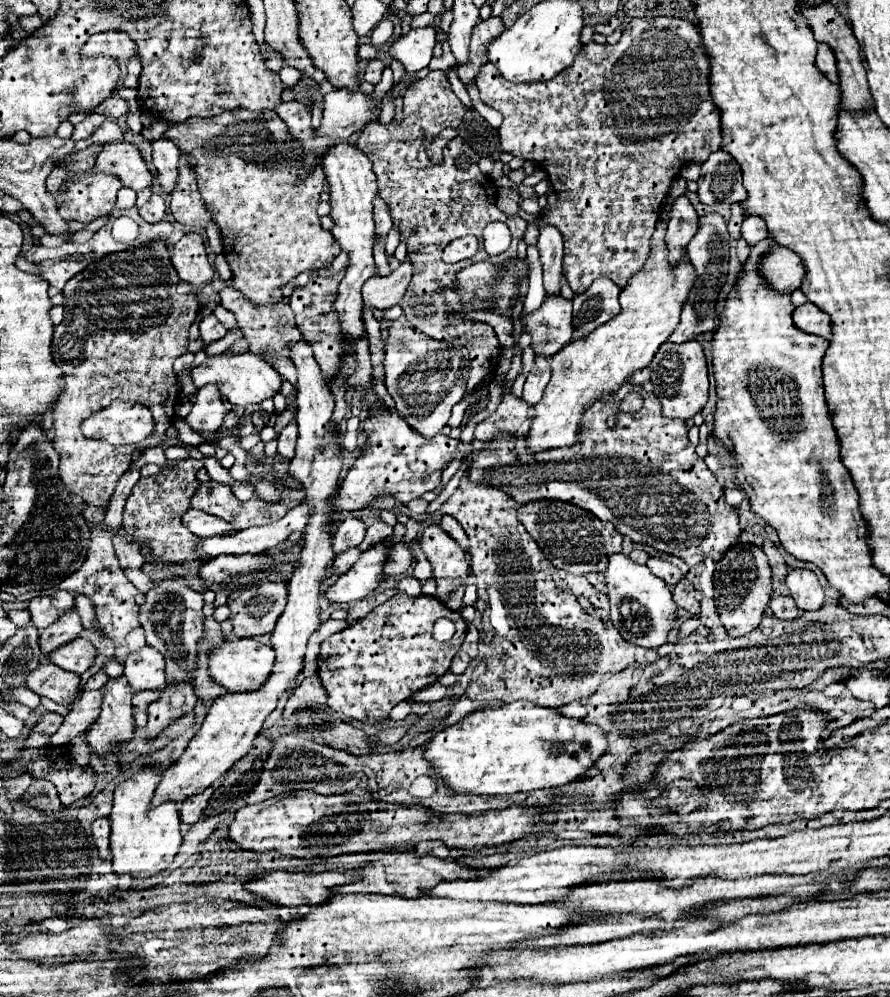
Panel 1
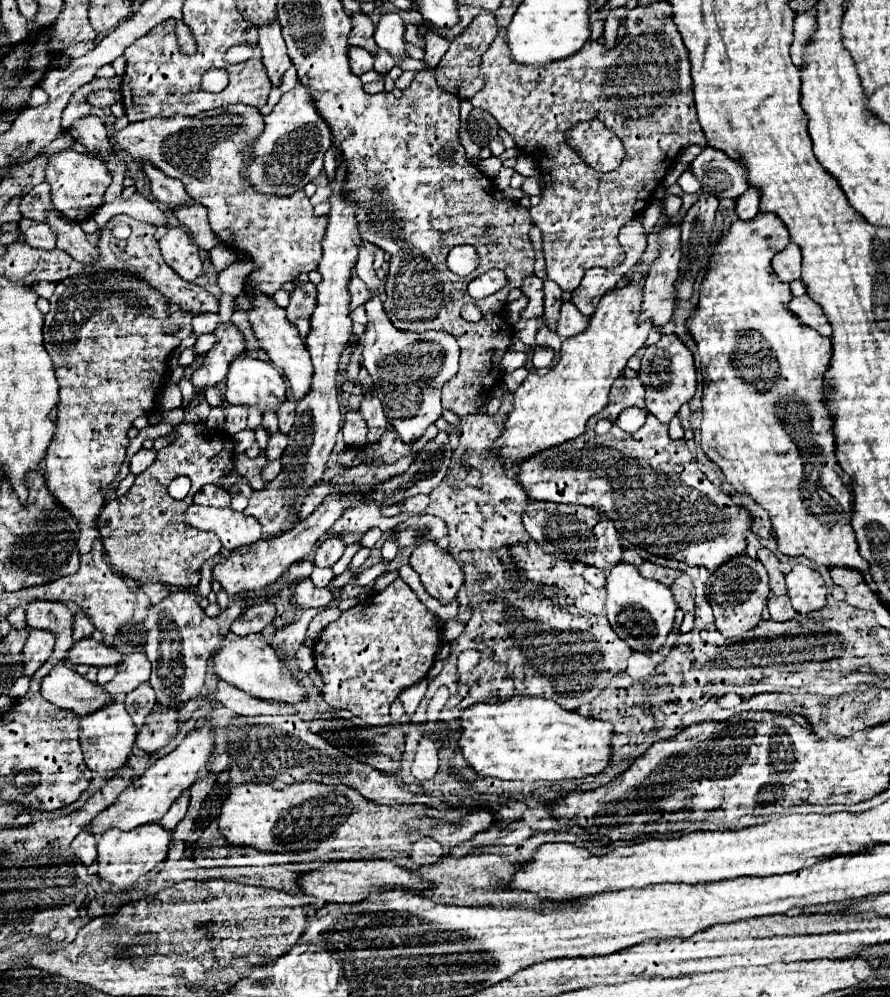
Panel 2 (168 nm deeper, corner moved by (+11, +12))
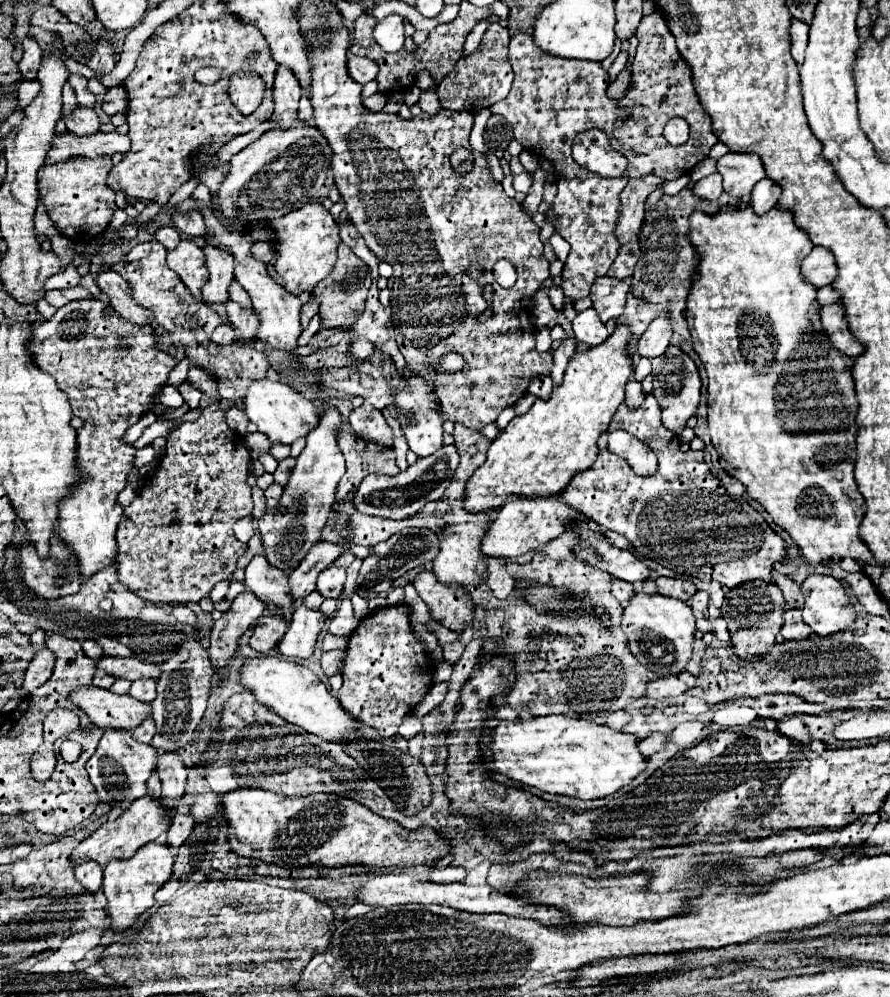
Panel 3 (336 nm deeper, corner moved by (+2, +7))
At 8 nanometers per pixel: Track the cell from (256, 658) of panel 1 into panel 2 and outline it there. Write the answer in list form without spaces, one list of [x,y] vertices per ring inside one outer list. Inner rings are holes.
[[[258,634],[238,636],[236,640],[228,640],[212,658],[214,674],[224,682],[244,690],[254,698],[270,698],[284,702],[300,702],[306,692],[298,678],[290,672],[290,668],[276,656],[270,644],[266,644]]]

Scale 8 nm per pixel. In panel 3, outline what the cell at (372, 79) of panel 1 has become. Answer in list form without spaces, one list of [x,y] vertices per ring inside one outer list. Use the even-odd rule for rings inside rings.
[[[351,57],[347,61],[347,71],[353,77],[353,81],[365,85],[377,77],[377,63],[363,57]]]

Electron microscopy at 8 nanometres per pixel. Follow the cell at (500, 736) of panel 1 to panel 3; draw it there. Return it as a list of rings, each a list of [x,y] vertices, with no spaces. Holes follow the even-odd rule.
[[[549,715],[537,717],[531,721],[501,721],[501,725],[493,731],[493,761],[497,771],[507,775],[513,781],[521,781],[525,785],[537,787],[551,795],[569,795],[577,799],[601,799],[617,793],[621,787],[629,785],[639,773],[647,769],[647,759],[639,751],[639,739],[629,733],[613,731],[607,725],[597,725],[593,721],[581,717],[565,717],[565,715]]]

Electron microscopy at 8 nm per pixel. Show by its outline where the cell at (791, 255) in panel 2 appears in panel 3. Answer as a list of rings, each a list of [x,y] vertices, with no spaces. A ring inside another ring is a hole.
[[[813,247],[813,251],[803,259],[801,273],[809,283],[817,287],[831,285],[837,277],[837,265],[833,253],[825,247]]]

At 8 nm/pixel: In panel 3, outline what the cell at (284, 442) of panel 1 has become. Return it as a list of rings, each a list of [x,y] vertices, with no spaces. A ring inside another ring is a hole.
[[[289,457],[289,459],[281,461],[281,463],[279,463],[279,467],[277,467],[277,471],[273,473],[275,483],[277,483],[277,485],[281,485],[281,487],[285,487],[285,485],[287,485],[287,481],[289,481],[289,475],[291,475],[291,471],[293,471],[293,467],[295,467],[295,459],[293,459],[293,457]]]

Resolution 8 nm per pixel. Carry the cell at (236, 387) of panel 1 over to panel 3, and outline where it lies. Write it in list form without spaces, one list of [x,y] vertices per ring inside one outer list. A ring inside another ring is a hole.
[[[271,379],[253,381],[249,385],[247,397],[243,401],[243,409],[249,415],[251,423],[255,423],[259,431],[271,439],[271,443],[281,443],[281,445],[291,445],[295,439],[307,437],[307,433],[315,429],[319,423],[319,413],[317,413],[315,403],[305,399],[293,387],[281,381],[271,381]]]

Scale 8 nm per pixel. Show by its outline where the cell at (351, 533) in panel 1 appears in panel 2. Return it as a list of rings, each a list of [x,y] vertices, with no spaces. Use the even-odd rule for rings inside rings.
[[[332,534],[328,540],[324,540],[318,548],[316,548],[316,554],[314,554],[314,564],[316,566],[332,566],[334,562],[340,560],[342,552],[344,552],[344,540],[340,534]]]

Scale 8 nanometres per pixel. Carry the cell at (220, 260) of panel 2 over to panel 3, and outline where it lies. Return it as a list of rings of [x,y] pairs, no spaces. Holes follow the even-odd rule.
[[[227,301],[225,307],[227,307],[227,317],[233,323],[233,327],[239,329],[243,339],[249,341],[255,335],[257,325],[259,325],[257,311],[253,307],[241,307],[239,303],[233,303],[233,301]]]

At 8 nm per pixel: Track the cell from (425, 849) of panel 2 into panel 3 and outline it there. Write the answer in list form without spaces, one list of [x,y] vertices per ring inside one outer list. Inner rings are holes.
[[[445,867],[445,869],[431,869],[429,879],[435,883],[463,883],[467,871],[463,867]]]

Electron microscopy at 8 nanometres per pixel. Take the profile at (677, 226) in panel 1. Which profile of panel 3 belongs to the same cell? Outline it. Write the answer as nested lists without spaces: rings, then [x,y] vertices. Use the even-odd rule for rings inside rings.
[[[657,317],[655,321],[651,321],[647,333],[639,339],[637,355],[647,359],[659,357],[669,347],[669,339],[671,339],[671,321],[667,317]]]

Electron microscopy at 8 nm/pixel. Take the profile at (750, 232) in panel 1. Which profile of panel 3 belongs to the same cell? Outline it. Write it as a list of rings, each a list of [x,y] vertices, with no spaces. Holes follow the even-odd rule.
[[[761,179],[755,187],[753,187],[753,193],[751,193],[751,207],[755,209],[755,213],[763,215],[767,213],[769,209],[773,209],[779,201],[779,195],[781,195],[781,187],[771,181],[771,179]]]

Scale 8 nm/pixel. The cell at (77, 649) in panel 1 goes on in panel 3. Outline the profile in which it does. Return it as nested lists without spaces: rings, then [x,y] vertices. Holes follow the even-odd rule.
[[[101,657],[101,661],[97,661],[97,667],[107,671],[109,675],[113,675],[117,679],[129,679],[129,681],[137,681],[141,677],[149,677],[149,679],[159,679],[161,677],[161,667],[159,665],[145,663],[145,661],[139,661],[135,657],[129,657],[129,659]]]

